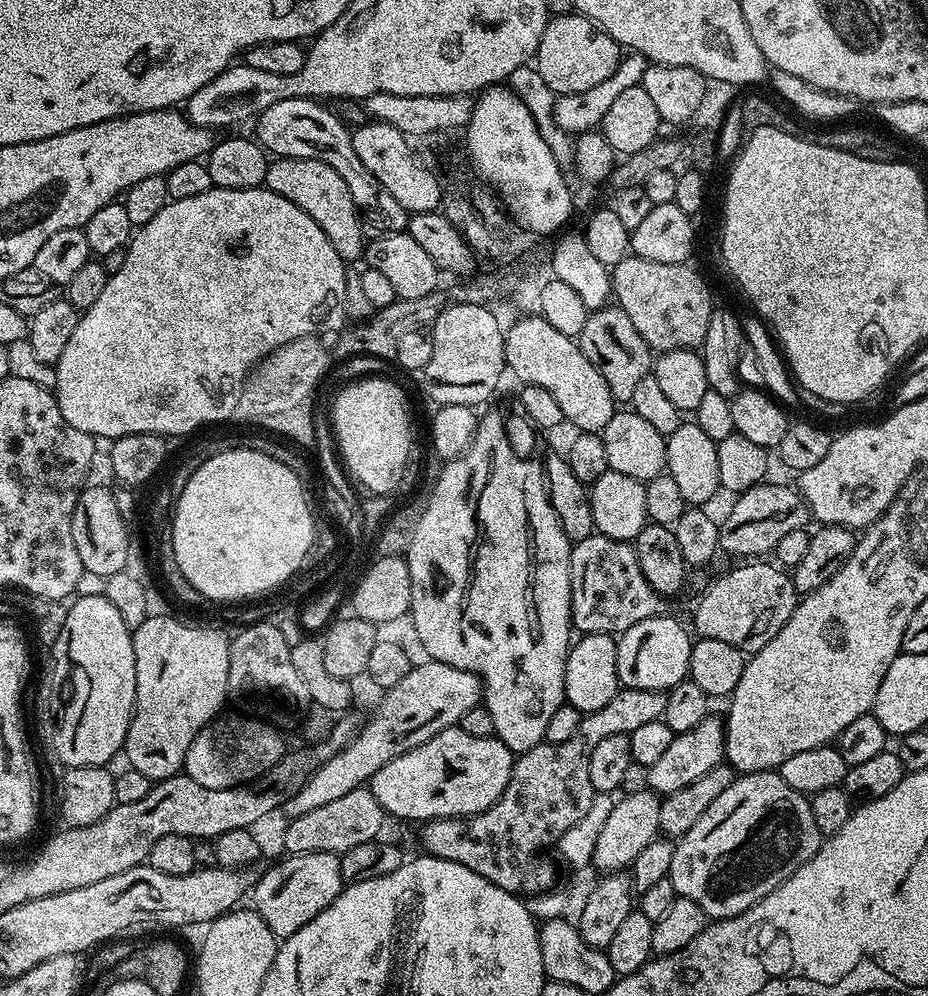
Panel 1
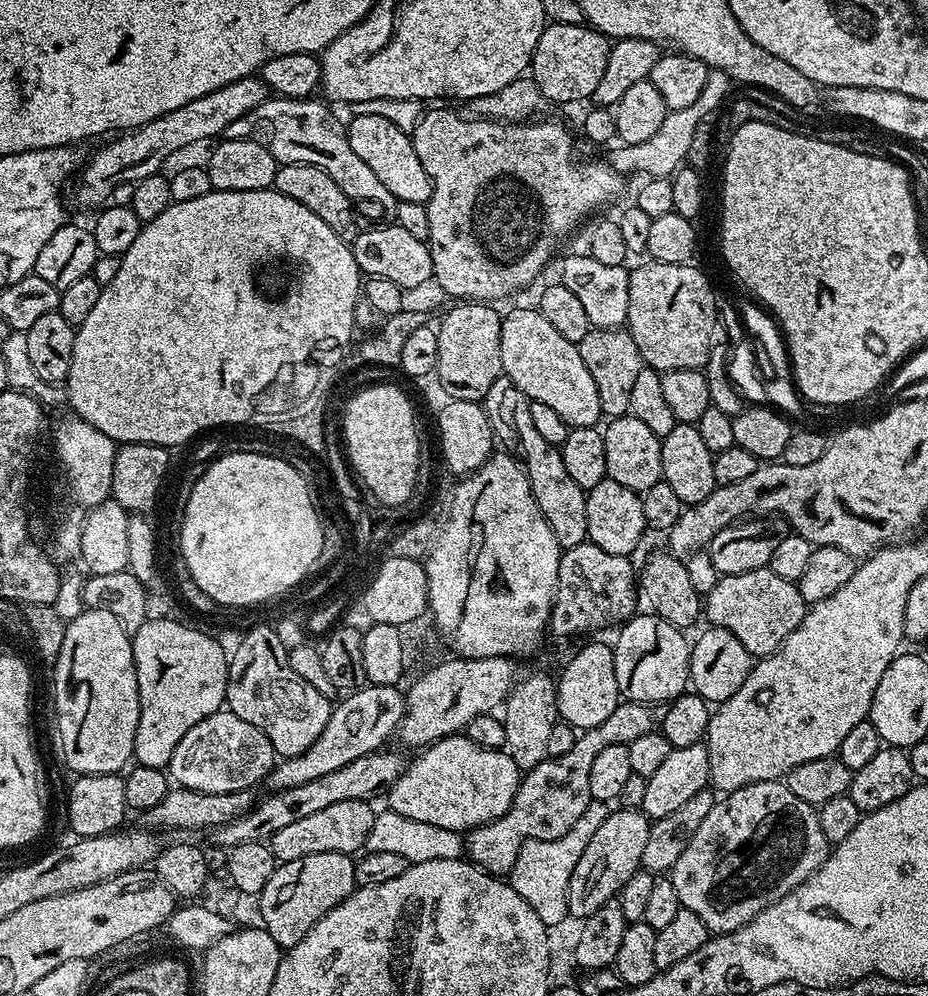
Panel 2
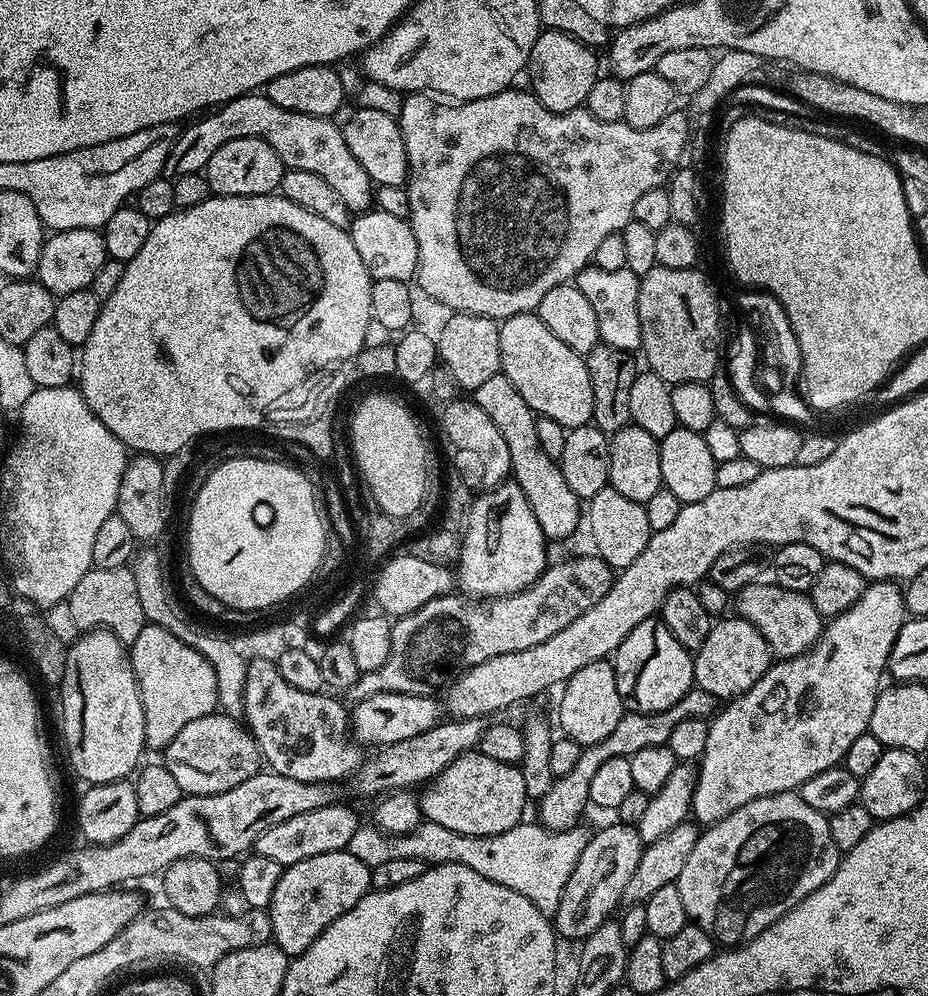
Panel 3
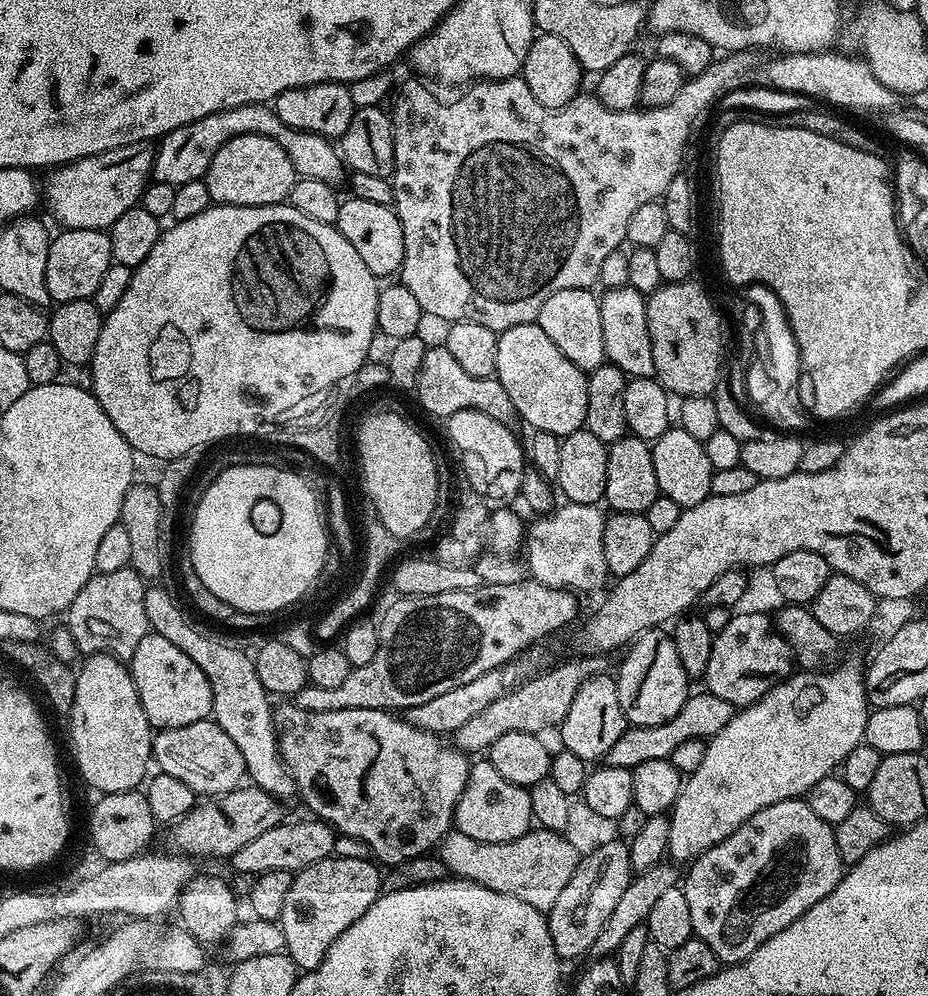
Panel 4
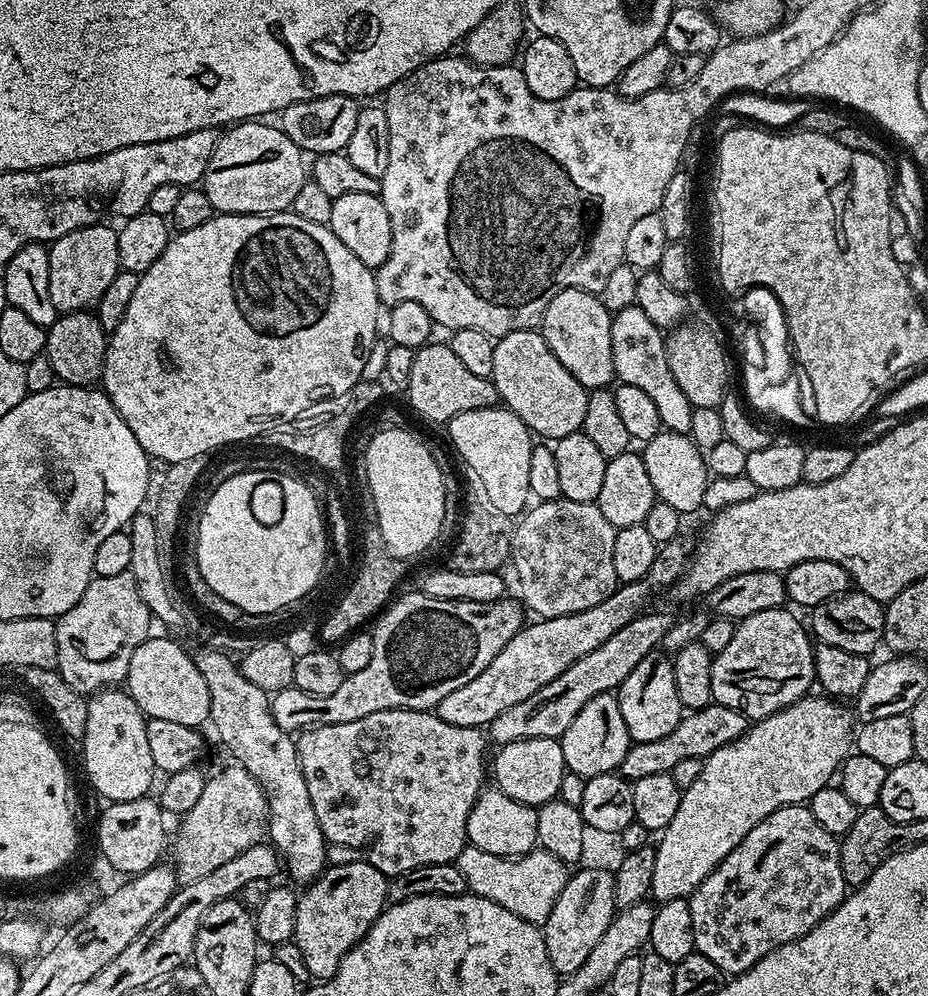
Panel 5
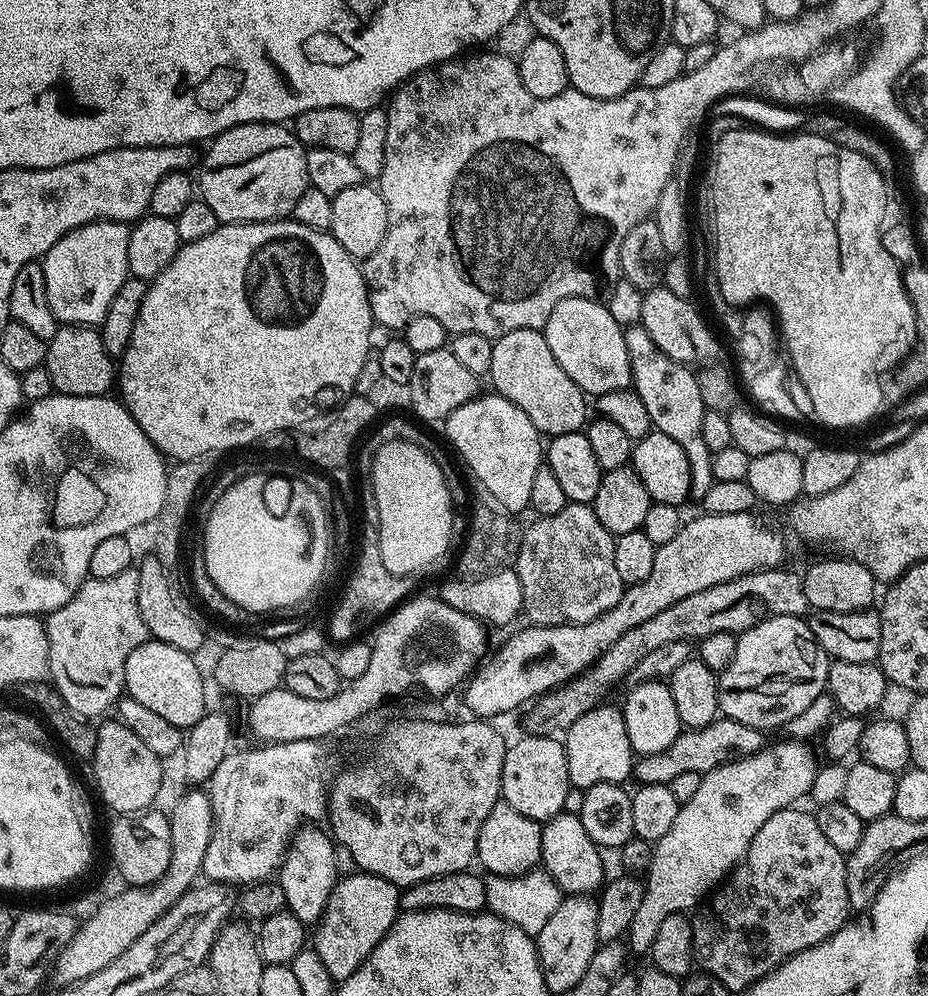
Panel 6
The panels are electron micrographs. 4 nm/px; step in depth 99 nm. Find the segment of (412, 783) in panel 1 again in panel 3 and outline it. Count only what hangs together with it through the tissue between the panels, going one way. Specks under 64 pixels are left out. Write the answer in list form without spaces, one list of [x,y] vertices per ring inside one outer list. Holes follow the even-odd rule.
[[[478,750],[462,754],[436,779],[423,789],[419,797],[423,819],[430,824],[458,830],[458,834],[497,836],[525,819],[524,807],[530,803],[526,782],[519,767],[506,762],[494,762]]]

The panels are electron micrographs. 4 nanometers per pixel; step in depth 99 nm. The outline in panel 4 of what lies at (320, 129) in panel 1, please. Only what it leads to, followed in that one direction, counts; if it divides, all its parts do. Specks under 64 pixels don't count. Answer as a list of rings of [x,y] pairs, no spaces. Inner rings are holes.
[[[267,103],[234,106],[234,110],[218,110],[218,114],[206,114],[206,118],[198,118],[198,122],[178,126],[178,130],[161,136],[155,145],[156,157],[152,163],[151,179],[175,185],[203,180],[217,150],[230,142],[230,138],[238,138],[242,134],[258,134],[278,142],[278,146],[286,150],[297,177],[318,178],[318,182],[333,186],[339,185],[340,179],[340,183],[345,179],[346,165],[337,145],[329,137],[288,128]]]

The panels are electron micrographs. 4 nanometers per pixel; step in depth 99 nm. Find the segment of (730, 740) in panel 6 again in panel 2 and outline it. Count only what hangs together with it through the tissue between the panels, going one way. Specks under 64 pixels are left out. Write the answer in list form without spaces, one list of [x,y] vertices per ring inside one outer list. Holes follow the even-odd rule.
[[[624,700],[614,710],[614,714],[610,714],[610,718],[606,718],[606,722],[593,728],[583,729],[582,734],[577,735],[576,745],[570,750],[566,750],[566,754],[548,756],[542,762],[538,762],[538,766],[523,773],[518,790],[514,794],[514,802],[510,806],[510,810],[506,810],[506,814],[502,814],[502,818],[473,828],[467,833],[467,859],[477,868],[483,868],[484,871],[491,872],[493,876],[500,878],[511,873],[514,862],[518,858],[518,850],[527,840],[556,840],[562,834],[566,834],[572,829],[574,822],[578,822],[578,818],[582,818],[582,814],[586,814],[586,806],[593,800],[590,794],[590,766],[596,755],[600,751],[606,750],[606,746],[629,744],[634,742],[634,738],[642,738],[642,734],[657,731],[661,719],[662,712],[659,707],[639,704],[633,700]]]

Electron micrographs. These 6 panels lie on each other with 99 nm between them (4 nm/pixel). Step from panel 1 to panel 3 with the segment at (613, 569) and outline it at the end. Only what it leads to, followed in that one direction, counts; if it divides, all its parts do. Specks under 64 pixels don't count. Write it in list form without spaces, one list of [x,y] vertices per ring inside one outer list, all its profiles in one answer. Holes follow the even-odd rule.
[[[595,554],[576,556],[573,560],[564,560],[561,564],[549,563],[543,574],[526,590],[515,592],[509,596],[497,596],[494,600],[465,598],[460,594],[449,594],[434,598],[434,602],[426,602],[418,610],[399,617],[393,623],[390,634],[390,654],[386,662],[377,672],[361,672],[358,682],[350,689],[356,700],[365,700],[379,692],[394,694],[414,694],[415,696],[431,696],[437,690],[452,683],[453,674],[459,674],[478,666],[478,662],[486,662],[490,658],[498,658],[498,654],[514,654],[514,650],[527,650],[530,646],[538,646],[546,642],[546,638],[558,634],[574,622],[574,618],[586,614],[594,602],[600,601],[610,590],[614,579],[614,570]],[[444,664],[452,673],[444,672]]]

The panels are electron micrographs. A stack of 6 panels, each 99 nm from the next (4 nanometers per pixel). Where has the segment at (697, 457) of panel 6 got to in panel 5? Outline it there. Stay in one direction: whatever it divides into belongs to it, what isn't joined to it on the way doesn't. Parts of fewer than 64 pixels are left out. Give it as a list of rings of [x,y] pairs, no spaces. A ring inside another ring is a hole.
[[[631,304],[629,308],[613,315],[610,346],[614,346],[615,379],[622,384],[639,386],[654,401],[660,423],[667,431],[687,434],[693,406],[670,372],[665,341],[666,336],[662,329],[654,326],[654,322],[650,322],[650,317],[637,304]]]

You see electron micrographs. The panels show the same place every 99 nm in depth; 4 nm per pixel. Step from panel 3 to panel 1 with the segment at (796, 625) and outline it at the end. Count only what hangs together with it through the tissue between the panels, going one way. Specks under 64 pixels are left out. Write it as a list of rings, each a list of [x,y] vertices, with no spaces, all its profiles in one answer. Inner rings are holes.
[[[744,562],[741,568],[732,568],[724,572],[704,593],[696,604],[696,632],[700,638],[718,638],[718,642],[726,642],[739,648],[745,654],[762,650],[786,626],[786,622],[794,614],[798,603],[798,593],[792,584],[792,577],[783,567],[769,562]]]

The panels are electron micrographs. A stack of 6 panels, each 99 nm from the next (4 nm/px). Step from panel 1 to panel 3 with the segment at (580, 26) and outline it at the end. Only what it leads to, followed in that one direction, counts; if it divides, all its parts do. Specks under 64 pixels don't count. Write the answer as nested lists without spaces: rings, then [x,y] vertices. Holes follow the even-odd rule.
[[[551,30],[541,31],[540,37],[534,42],[534,50],[530,50],[526,76],[532,79],[530,91],[542,102],[542,106],[551,112],[569,112],[581,107],[587,101],[590,94],[590,86],[598,79],[596,72],[596,55],[593,49],[581,40],[575,40],[570,34],[565,32],[554,32]]]

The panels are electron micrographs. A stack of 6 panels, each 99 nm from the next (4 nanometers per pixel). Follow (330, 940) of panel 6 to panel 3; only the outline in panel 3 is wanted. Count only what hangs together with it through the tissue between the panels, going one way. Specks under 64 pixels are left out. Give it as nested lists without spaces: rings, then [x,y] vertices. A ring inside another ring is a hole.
[[[347,850],[343,852],[331,852],[330,854],[314,854],[314,858],[302,858],[302,862],[294,862],[285,867],[282,878],[278,878],[278,887],[274,889],[274,898],[270,898],[267,906],[270,926],[272,927],[272,940],[289,957],[301,956],[334,922],[334,918],[342,918],[346,910],[358,906],[358,902],[372,888],[372,869],[366,863],[354,858]]]

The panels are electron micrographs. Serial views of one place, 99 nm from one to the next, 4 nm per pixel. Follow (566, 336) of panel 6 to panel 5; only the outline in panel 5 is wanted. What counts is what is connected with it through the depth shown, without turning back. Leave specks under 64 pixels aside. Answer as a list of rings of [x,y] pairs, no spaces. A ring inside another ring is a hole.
[[[562,290],[562,294],[554,294],[550,298],[550,306],[546,306],[544,317],[540,319],[539,331],[544,341],[550,346],[554,358],[578,378],[578,382],[586,390],[593,388],[608,388],[613,383],[616,371],[614,370],[614,346],[610,346],[610,330],[612,329],[613,313],[608,311],[607,306],[600,301],[599,295],[595,292],[578,290]]]

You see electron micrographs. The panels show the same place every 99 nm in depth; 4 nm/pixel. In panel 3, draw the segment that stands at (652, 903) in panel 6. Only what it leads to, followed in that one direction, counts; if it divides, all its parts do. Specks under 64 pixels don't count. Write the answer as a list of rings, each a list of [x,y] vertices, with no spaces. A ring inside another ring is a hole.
[[[896,582],[869,583],[865,587],[862,598],[858,598],[858,602],[854,606],[850,606],[850,610],[831,617],[825,623],[823,632],[821,632],[815,644],[808,651],[789,660],[777,659],[766,670],[766,674],[762,674],[762,678],[758,678],[758,682],[754,682],[754,686],[750,686],[750,690],[746,690],[746,694],[737,696],[735,700],[727,701],[711,717],[708,725],[708,737],[706,738],[706,750],[698,761],[696,789],[694,790],[691,810],[691,815],[694,817],[695,823],[700,826],[717,824],[722,818],[734,814],[734,810],[746,806],[746,802],[754,802],[754,798],[773,796],[779,792],[799,790],[802,782],[806,782],[806,778],[814,778],[814,774],[822,774],[822,770],[830,770],[831,768],[837,767],[843,761],[846,750],[850,750],[850,745],[853,744],[854,738],[858,738],[863,732],[868,731],[870,714],[874,714],[874,702],[882,691],[880,679],[885,679],[890,650],[898,638],[898,630],[902,630],[905,619],[906,609],[901,585]]]

